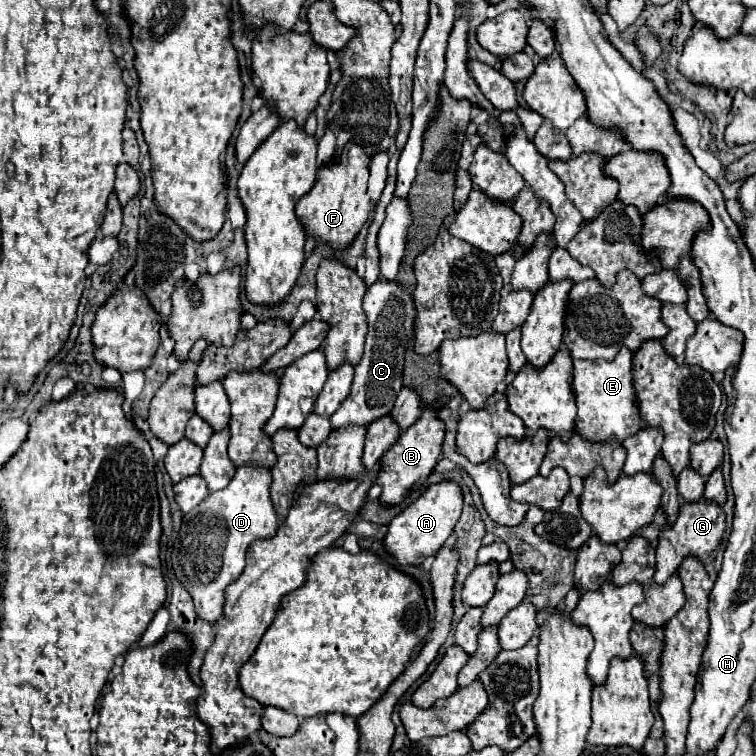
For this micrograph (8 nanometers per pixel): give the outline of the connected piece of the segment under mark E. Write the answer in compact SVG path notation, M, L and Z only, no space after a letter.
M621 349L611 363L575 359L573 391L577 401L575 431L591 443L601 443L607 441L609 437L617 437L619 441L625 441L625 437L637 433L645 425L639 413L637 391L633 385L633 353L629 349Z

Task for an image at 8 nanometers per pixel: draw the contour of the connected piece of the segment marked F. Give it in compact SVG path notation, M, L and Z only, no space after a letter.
M349 141L341 155L333 157L317 171L317 181L313 189L299 199L295 211L307 233L313 233L317 241L327 241L331 247L343 249L353 237L359 233L363 223L369 217L371 199L367 195L367 179L369 179L369 155L363 145Z

